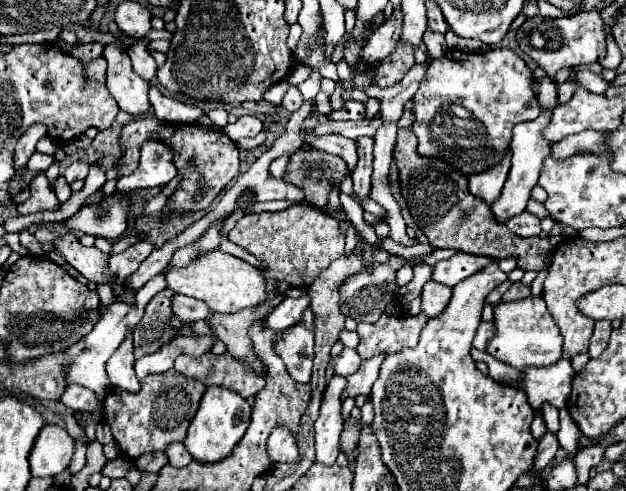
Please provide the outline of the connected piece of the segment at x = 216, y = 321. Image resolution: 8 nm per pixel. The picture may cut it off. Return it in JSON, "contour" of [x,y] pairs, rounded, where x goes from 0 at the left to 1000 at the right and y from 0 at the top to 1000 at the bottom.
{"contour":[[[446,597],[436,613],[391,629],[391,633],[379,633],[372,642],[356,642],[356,637],[340,637],[334,650],[334,670],[363,703],[366,723],[372,723],[375,731],[388,735],[395,747],[401,747],[404,760],[411,760],[414,768],[423,768],[423,743],[417,739],[417,731],[407,723],[404,715],[404,695],[398,690],[398,666],[420,650],[436,625],[444,623],[452,609],[454,599]]]}

